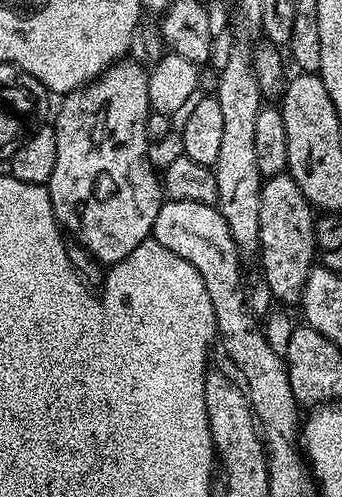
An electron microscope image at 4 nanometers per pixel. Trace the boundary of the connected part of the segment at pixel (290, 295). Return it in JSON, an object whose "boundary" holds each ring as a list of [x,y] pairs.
{"boundary":[[[289,174],[273,176],[264,179],[261,184],[261,226],[259,227],[259,252],[263,256],[263,274],[262,279],[267,282],[272,297],[279,300],[280,305],[291,306],[287,304],[298,305],[303,298],[303,287],[305,286],[311,269],[316,267],[317,253],[315,250],[315,222],[313,209],[301,194],[297,182]]]}

